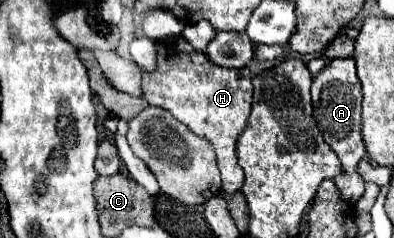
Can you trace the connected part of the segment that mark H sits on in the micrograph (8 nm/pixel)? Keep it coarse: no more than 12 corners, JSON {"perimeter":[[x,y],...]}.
{"perimeter":[[182,37],[158,41],[144,99],[214,145],[222,191],[244,173],[250,69],[218,69]]}

